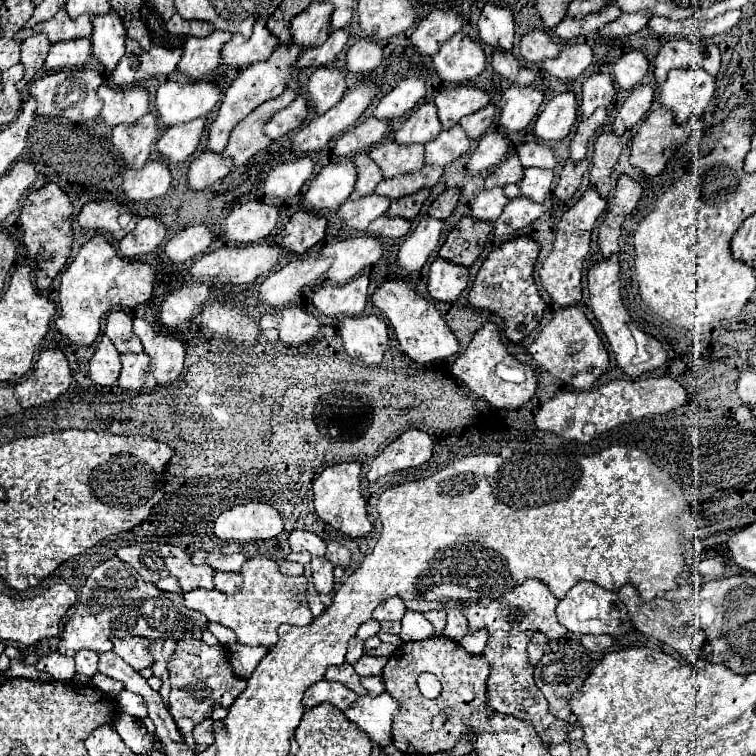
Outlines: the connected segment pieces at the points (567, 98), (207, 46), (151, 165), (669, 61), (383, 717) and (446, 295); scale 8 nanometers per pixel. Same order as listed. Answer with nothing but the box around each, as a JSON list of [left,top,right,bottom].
[[534,92,576,140],[178,30,232,80],[124,160,172,200],[654,40,720,84],[344,694,398,746],[428,258,468,302]]

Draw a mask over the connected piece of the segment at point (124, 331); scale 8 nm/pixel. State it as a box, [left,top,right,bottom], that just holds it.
[104,312,144,354]

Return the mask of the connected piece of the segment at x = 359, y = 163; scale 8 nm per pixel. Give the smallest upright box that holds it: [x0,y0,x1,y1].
[350,152,382,200]

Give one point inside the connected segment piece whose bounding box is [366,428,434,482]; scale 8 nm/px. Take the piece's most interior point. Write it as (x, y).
(411, 449)

